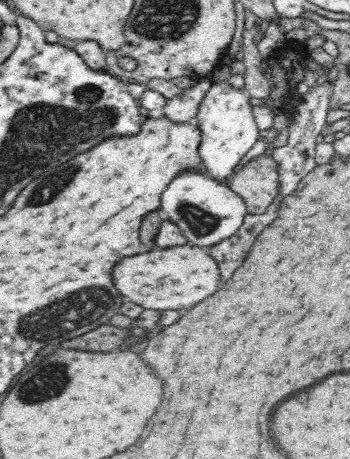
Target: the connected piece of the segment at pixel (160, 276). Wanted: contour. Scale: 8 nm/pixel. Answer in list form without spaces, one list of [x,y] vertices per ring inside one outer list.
[[[180,246],[172,250],[152,250],[132,256],[116,266],[116,286],[128,300],[148,310],[188,310],[212,296],[222,282],[218,262],[198,246]]]

